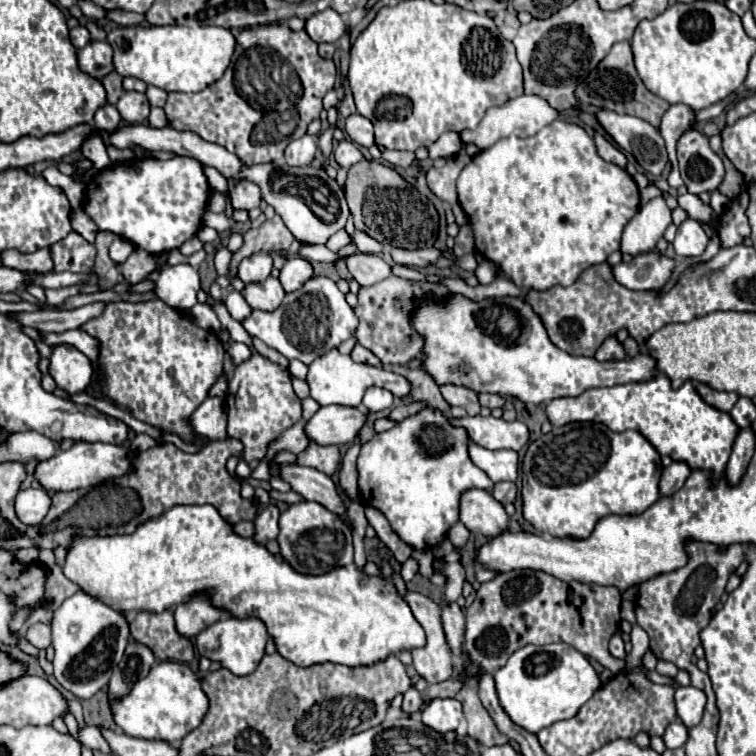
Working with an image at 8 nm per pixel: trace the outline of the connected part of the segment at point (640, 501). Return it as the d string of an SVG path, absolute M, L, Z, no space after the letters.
M572 422L560 428L552 428L550 434L544 434L528 446L522 462L522 512L524 518L544 534L548 532L556 538L584 540L592 534L600 518L610 514L636 516L652 506L660 498L660 472L660 454L640 432L612 432L604 424Z

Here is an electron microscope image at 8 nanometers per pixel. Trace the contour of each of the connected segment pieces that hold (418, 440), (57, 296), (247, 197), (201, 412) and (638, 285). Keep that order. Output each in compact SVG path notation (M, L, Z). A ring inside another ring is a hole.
M422 408L414 416L396 422L390 430L376 434L372 440L362 444L362 450L356 460L358 468L358 492L362 504L378 508L392 530L414 550L432 550L444 540L444 534L452 524L458 522L460 496L470 488L480 488L492 492L494 482L478 468L468 456L468 434L464 428L450 424L450 420L436 408Z
M84 282L84 284L74 284L74 286L68 286L68 288L62 288L62 290L48 290L48 292L46 292L48 304L50 304L50 306L58 306L58 304L62 304L68 296L78 294L86 284L88 284L88 282Z
M242 180L232 188L230 200L232 200L232 206L238 208L238 210L252 210L252 208L260 206L262 194L260 194L260 188L254 182Z
M218 396L206 398L190 420L194 420L194 430L204 438L210 438L210 440L226 440L228 438L226 408L224 408L224 400Z
M646 252L646 254L634 256L632 262L622 262L618 266L614 266L614 276L622 286L626 286L630 290L662 290L672 276L672 268L674 268L674 262L670 258L666 258L664 254Z

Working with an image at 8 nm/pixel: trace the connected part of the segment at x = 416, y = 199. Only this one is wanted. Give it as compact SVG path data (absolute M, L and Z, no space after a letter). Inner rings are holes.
M362 160L348 170L346 200L350 212L354 214L354 226L370 234L384 246L416 250L416 248L432 246L436 242L438 236L436 208L430 204L426 196L422 196L416 188L412 188L400 174L396 174L392 168L380 162Z

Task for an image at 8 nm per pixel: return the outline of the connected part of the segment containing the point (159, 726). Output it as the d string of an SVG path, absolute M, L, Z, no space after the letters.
M175 661L154 662L154 668L146 678L138 680L128 694L116 698L110 704L112 720L116 726L136 738L148 740L182 740L190 728L198 728L206 714L208 700L200 686L200 676L188 668L188 664Z

